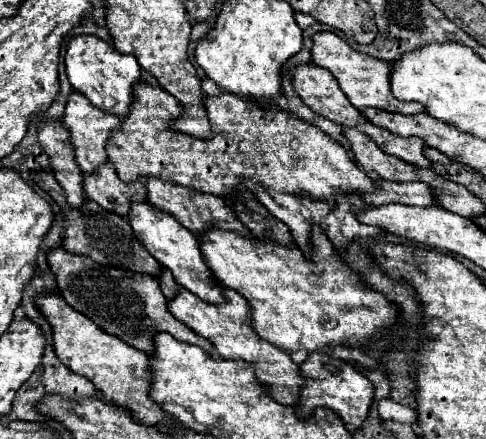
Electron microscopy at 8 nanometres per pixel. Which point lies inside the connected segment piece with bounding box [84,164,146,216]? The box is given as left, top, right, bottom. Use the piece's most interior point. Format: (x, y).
(104, 187)

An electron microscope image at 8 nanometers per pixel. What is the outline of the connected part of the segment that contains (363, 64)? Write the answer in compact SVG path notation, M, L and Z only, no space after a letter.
M320 32L314 34L314 48L312 58L316 66L324 66L334 74L340 88L348 96L348 100L360 110L360 108L380 108L388 112L400 112L400 114L420 114L424 112L424 106L420 102L402 102L394 98L390 90L390 66L382 60L376 60L372 56L364 56L362 52L352 50L340 36L334 32Z

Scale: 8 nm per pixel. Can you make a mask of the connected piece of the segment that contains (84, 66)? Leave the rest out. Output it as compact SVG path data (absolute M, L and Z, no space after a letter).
M76 36L68 44L64 62L72 88L84 94L96 108L116 116L126 116L130 112L134 102L134 84L140 82L142 70L132 54L122 54L96 36Z

